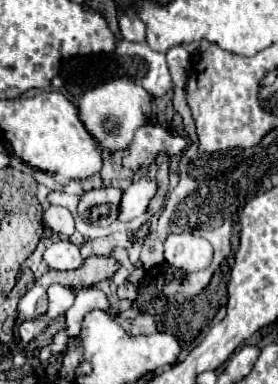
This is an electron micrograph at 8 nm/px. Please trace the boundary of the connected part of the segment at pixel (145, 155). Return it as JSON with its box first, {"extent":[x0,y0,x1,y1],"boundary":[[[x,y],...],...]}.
{"extent":[122,122,186,170],"boundary":[[[148,122],[136,130],[132,144],[126,148],[122,164],[128,170],[146,170],[150,164],[156,162],[158,154],[180,156],[186,148],[186,136],[174,134],[160,124]]]}

